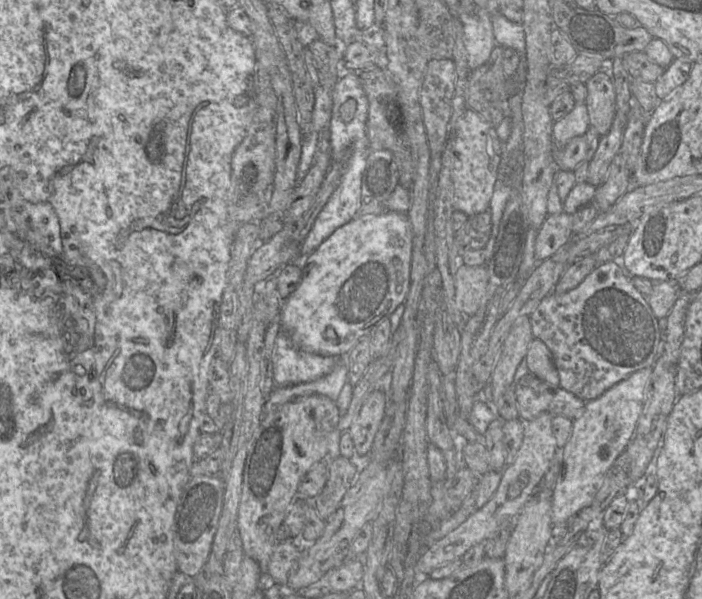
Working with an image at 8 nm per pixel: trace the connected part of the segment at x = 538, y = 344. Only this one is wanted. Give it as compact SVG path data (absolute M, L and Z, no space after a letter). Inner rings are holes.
M534 338L529 344L524 361L529 373L553 387L559 387L559 374L552 354L544 342Z

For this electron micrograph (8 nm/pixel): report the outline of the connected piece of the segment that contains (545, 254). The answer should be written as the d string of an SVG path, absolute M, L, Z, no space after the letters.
M548 215L537 230L534 253L538 262L548 259L566 246L573 236L571 215Z

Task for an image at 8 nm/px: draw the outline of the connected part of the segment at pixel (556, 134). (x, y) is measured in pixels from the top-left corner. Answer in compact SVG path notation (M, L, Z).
M585 103L574 108L552 126L553 158L554 150L562 149L572 138L584 135L589 128L589 115Z

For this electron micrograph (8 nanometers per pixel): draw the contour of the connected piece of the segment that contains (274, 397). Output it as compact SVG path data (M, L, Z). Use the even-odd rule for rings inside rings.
M283 330L275 339L272 362L275 388L264 405L264 414L278 405L304 396L323 395L336 401L343 386L348 382L348 369L342 358L304 352L295 347Z

